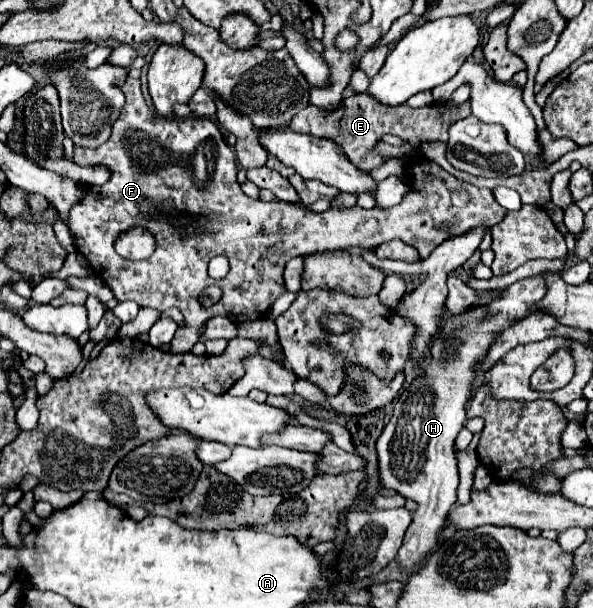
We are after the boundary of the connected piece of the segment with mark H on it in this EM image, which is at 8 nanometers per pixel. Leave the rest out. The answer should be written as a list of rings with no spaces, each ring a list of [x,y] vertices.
[[[540,272],[532,278],[518,280],[502,290],[490,304],[468,308],[466,312],[448,318],[430,346],[430,358],[424,362],[422,372],[404,384],[394,402],[394,414],[380,434],[376,450],[382,486],[418,502],[418,510],[414,512],[414,520],[396,558],[402,570],[420,566],[434,552],[450,508],[456,504],[458,466],[454,440],[466,422],[464,406],[472,394],[476,368],[488,354],[496,336],[526,318],[530,308],[546,296],[546,276],[548,272]]]

